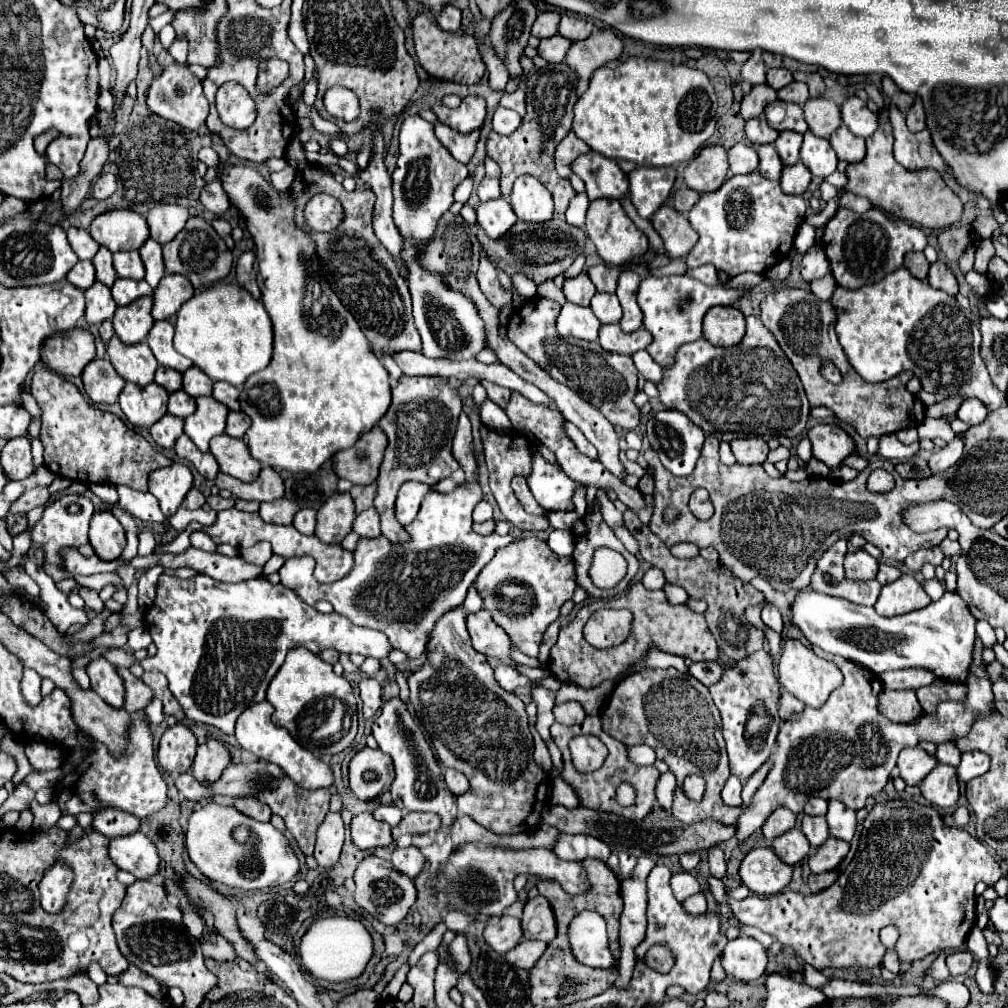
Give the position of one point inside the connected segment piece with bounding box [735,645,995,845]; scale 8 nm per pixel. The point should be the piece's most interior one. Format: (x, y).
(846, 750)

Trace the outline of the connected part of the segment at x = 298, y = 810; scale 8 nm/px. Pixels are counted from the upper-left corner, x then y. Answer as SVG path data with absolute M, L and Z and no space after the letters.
M255 761L255 763L247 763L247 765L245 763L237 763L237 765L231 763L223 771L221 779L211 785L203 785L191 773L183 773L175 779L175 787L189 801L201 801L201 799L215 797L215 795L223 795L223 797L231 797L231 799L237 799L241 795L253 795L255 799L261 799L261 803L269 805L271 811L285 821L289 833L295 837L303 855L313 855L315 833L329 811L329 797L331 797L329 789L301 789L301 787L297 787L297 783L293 783L281 771L281 767L277 767L275 763L269 763L269 761Z

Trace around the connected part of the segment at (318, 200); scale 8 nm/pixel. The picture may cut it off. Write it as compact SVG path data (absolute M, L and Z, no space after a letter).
M315 195L305 205L305 223L311 231L333 231L343 219L341 203L329 195Z

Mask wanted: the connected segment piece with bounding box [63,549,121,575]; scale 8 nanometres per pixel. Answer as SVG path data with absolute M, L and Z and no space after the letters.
M67 549L67 553L63 553L65 559L65 569L71 571L73 575L91 575L91 573L101 573L101 571L113 571L121 561L111 561L105 563L101 559L93 557L81 557L81 553L77 549Z

